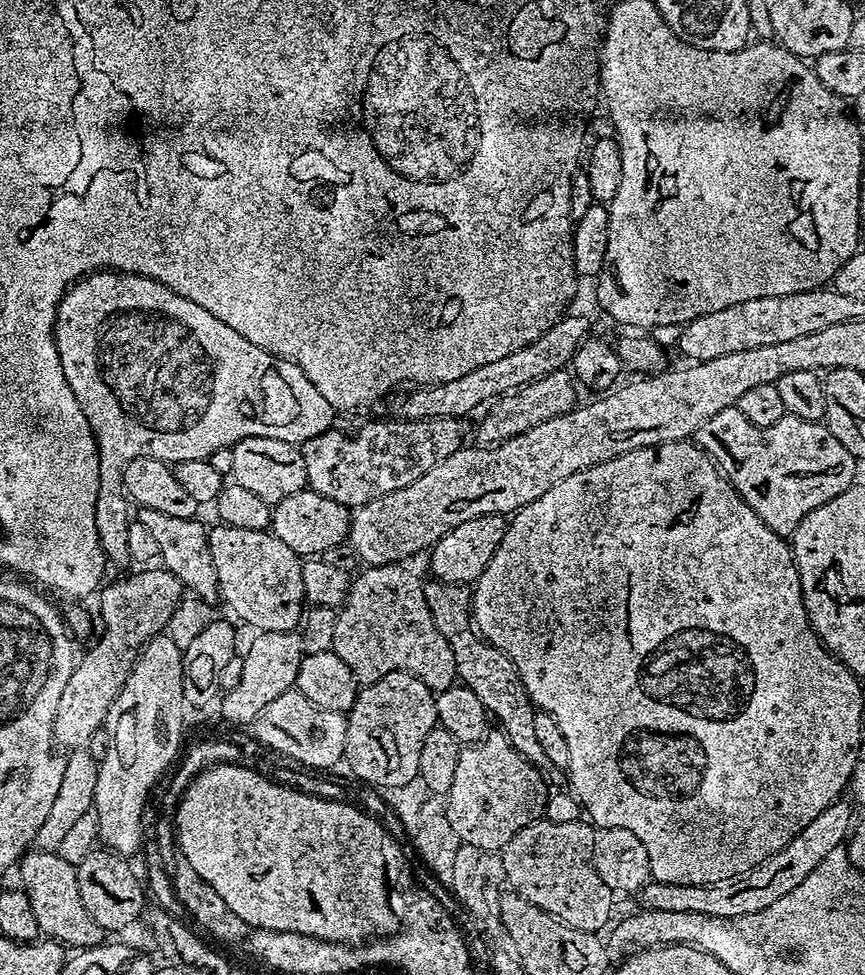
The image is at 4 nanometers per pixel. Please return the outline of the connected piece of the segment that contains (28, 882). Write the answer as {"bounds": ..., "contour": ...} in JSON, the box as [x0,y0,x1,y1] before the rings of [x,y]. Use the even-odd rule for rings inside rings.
{"bounds":[18,850,105,950],"contour":[[[29,850],[18,861],[20,872],[19,887],[30,898],[30,910],[34,910],[34,922],[38,922],[41,933],[47,939],[56,940],[68,950],[96,948],[105,943],[104,929],[86,914],[86,906],[82,906],[82,898],[78,898],[78,882],[76,869],[67,864],[56,852]]]}

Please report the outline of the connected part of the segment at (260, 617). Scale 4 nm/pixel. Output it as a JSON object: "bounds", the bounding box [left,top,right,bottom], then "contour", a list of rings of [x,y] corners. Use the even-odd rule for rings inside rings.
{"bounds":[208,523,306,632],"contour":[[[213,523],[208,528],[208,549],[210,562],[214,562],[214,574],[218,578],[220,587],[218,596],[224,604],[237,616],[235,619],[241,625],[249,624],[261,632],[295,632],[300,627],[301,619],[306,611],[306,601],[302,590],[302,560],[301,557],[281,542],[274,538],[270,530],[242,530],[229,524]]]}

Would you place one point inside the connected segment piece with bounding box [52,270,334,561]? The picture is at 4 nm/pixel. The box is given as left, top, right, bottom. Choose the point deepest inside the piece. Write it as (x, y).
(158, 377)

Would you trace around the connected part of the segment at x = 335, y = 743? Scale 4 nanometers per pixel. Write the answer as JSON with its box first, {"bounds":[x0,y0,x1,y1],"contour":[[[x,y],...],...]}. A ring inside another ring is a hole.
{"bounds":[250,690,347,768],"contour":[[[293,690],[286,694],[278,694],[278,698],[274,698],[274,702],[270,702],[270,706],[262,710],[262,714],[258,714],[256,721],[250,725],[250,732],[256,735],[258,743],[265,744],[270,751],[277,752],[288,760],[297,760],[308,768],[332,768],[344,759],[347,725],[345,713],[322,710],[314,706],[314,702],[310,702],[301,692]]]}

